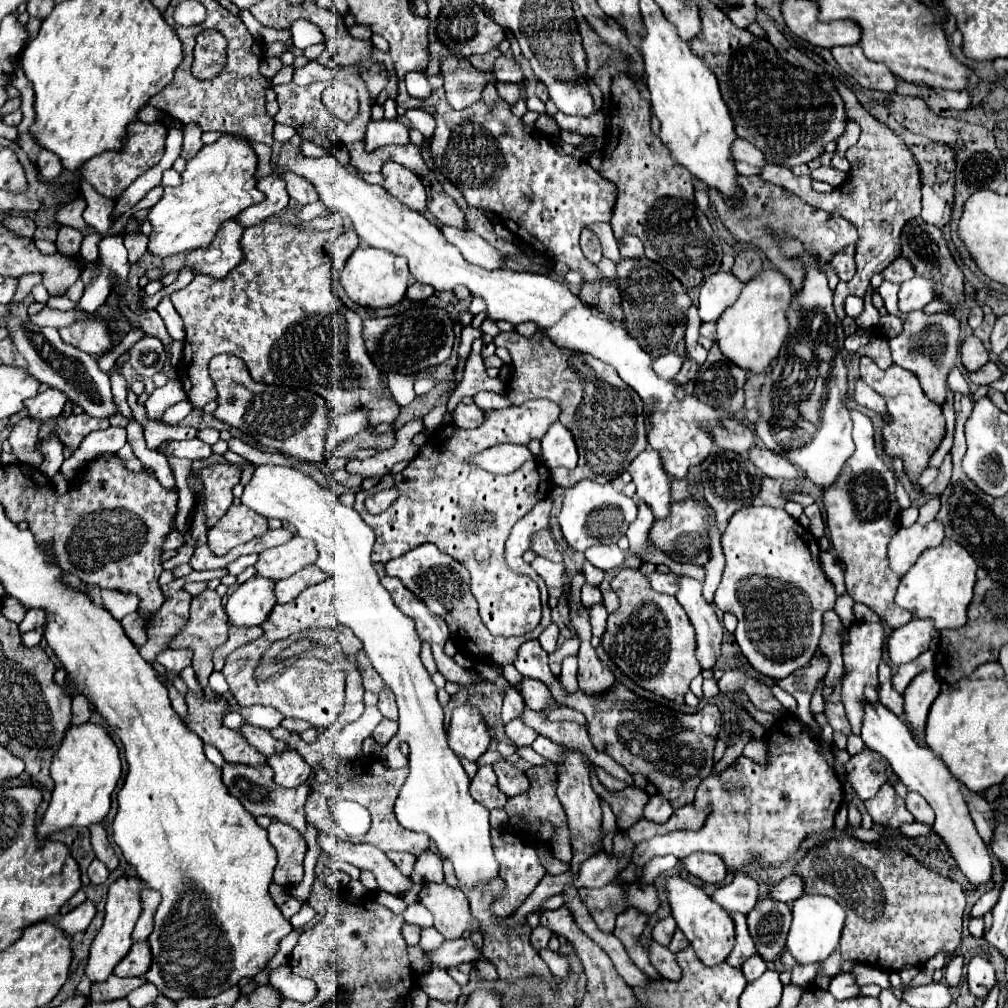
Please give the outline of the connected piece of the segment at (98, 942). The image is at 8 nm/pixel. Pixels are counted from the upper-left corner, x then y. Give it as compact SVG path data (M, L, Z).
M121 876L117 878L111 886L109 886L109 894L107 894L107 906L105 906L105 920L103 926L99 930L99 934L95 936L93 944L91 944L91 952L89 952L89 962L87 962L87 978L91 982L101 982L107 980L107 976L113 972L115 964L129 952L131 944L133 944L133 928L137 918L141 916L141 890L143 890L143 882L137 876Z

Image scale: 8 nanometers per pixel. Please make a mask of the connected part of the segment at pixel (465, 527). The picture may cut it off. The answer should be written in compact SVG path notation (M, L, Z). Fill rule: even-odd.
M529 400L521 406L487 412L485 424L475 430L463 430L457 426L437 430L403 472L385 476L369 492L357 492L353 508L377 536L371 560L387 564L417 544L433 542L445 554L465 564L471 572L471 590L479 602L483 624L491 634L523 636L531 632L542 615L539 588L531 578L515 574L507 568L503 550L513 524L521 520L537 500L549 496L553 486L551 474L543 464L529 460L517 472L497 476L473 464L471 456L501 442L527 444L531 440L539 440L557 418L557 404L549 400ZM389 488L395 488L399 498L385 512L369 514L365 510L365 498Z

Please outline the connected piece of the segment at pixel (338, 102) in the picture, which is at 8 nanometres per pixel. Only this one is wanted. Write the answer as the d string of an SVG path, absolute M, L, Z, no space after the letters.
M333 82L323 92L323 102L343 122L351 122L353 118L357 118L357 112L359 112L357 90L345 82Z

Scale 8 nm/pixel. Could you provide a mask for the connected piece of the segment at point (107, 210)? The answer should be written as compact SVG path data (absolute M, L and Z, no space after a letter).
M81 180L80 188L83 190L82 195L87 202L87 208L83 212L83 218L88 225L103 235L113 225L113 221L109 216L112 214L116 203L100 195L86 181Z

